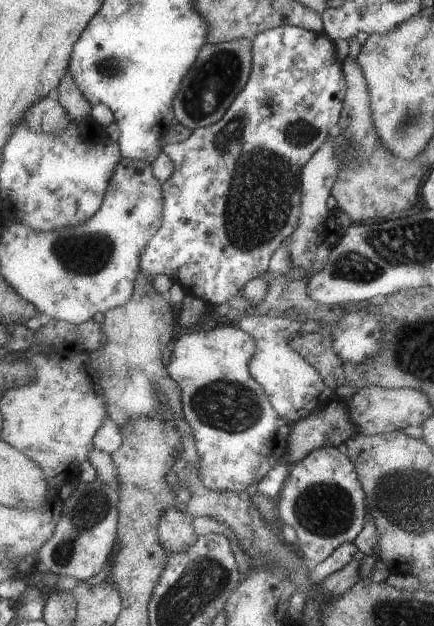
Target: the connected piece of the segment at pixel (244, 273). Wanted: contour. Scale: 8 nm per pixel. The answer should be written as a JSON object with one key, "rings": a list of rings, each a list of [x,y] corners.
{"rings":[[[279,26],[270,30],[259,32],[251,46],[252,66],[247,83],[235,99],[229,104],[223,117],[214,124],[195,128],[190,136],[183,142],[163,144],[163,152],[174,162],[174,175],[161,184],[162,186],[162,224],[154,236],[151,236],[143,248],[139,258],[138,267],[141,274],[153,281],[155,276],[163,274],[177,282],[187,296],[195,296],[203,300],[211,308],[226,303],[227,300],[238,296],[242,287],[253,278],[265,272],[269,265],[271,254],[284,242],[284,239],[293,233],[299,222],[299,204],[301,198],[301,173],[305,162],[313,156],[313,152],[321,146],[321,142],[336,129],[342,104],[346,97],[346,82],[342,76],[342,64],[339,64],[337,50],[334,42],[326,37],[325,33],[315,33],[295,26]]]}

